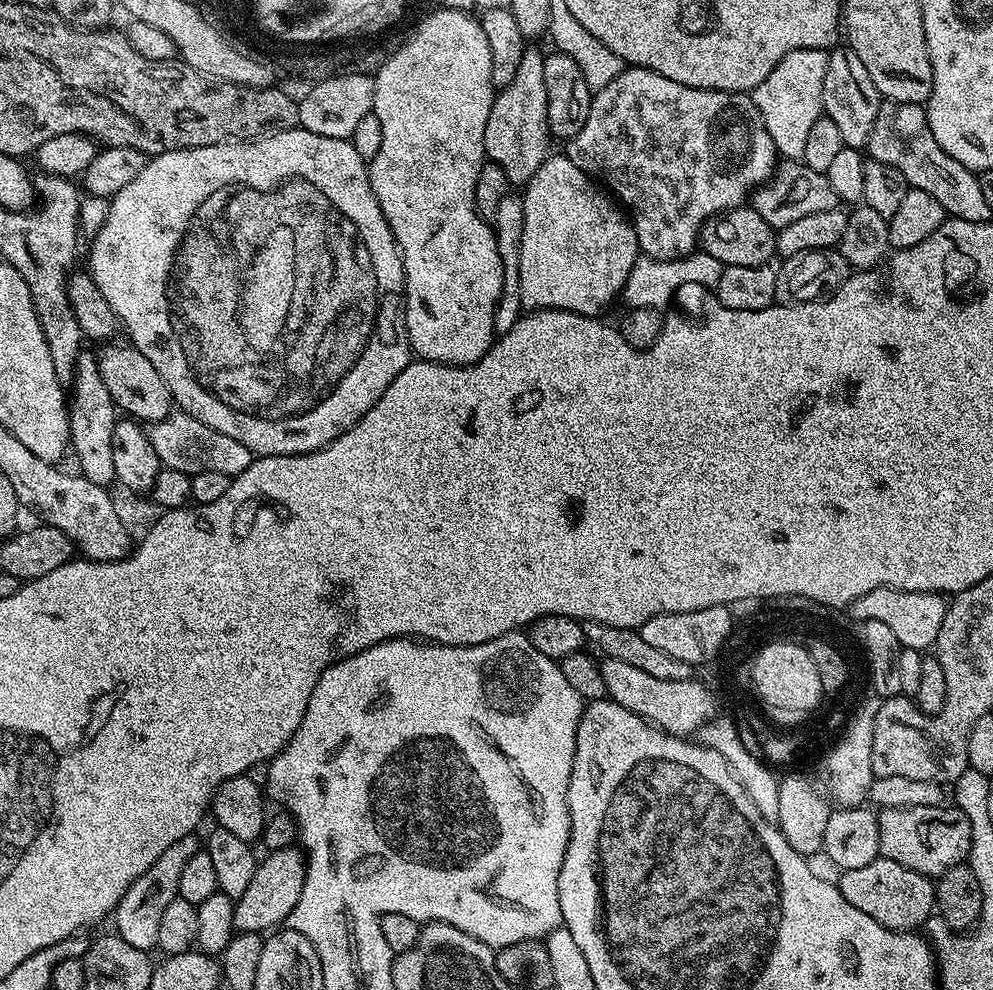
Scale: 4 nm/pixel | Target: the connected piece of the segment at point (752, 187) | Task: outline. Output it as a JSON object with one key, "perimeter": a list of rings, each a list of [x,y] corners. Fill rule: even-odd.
{"perimeter":[[[635,66],[625,67],[624,72],[618,74],[618,78],[614,78],[614,82],[610,82],[610,86],[606,86],[602,90],[598,90],[594,93],[592,105],[590,106],[590,114],[586,114],[586,123],[582,126],[582,130],[578,130],[578,134],[574,134],[574,138],[570,138],[566,141],[566,155],[570,158],[570,162],[574,162],[574,166],[578,166],[578,170],[582,170],[587,176],[592,177],[593,180],[603,185],[603,187],[607,189],[625,209],[627,209],[630,213],[632,226],[636,230],[636,237],[640,243],[641,253],[649,260],[677,260],[678,258],[688,256],[690,253],[697,251],[701,228],[703,228],[709,220],[730,211],[731,208],[741,207],[741,205],[747,201],[744,199],[746,199],[747,196],[749,199],[761,184],[764,184],[772,177],[772,173],[775,172],[778,167],[778,153],[776,147],[770,138],[770,134],[766,134],[766,122],[762,122],[762,114],[758,114],[758,106],[754,106],[751,95],[742,92],[719,92],[718,90],[706,90],[705,88],[695,88],[694,86],[682,86],[682,82],[674,82],[670,78],[666,78],[654,70],[650,70],[649,68],[637,68]]]}

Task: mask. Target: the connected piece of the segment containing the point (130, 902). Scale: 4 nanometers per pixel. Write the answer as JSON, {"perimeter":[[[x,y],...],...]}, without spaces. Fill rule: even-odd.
{"perimeter":[[[193,834],[186,838],[178,838],[178,842],[174,842],[174,846],[165,850],[158,862],[154,862],[154,866],[150,866],[150,870],[146,870],[146,874],[139,876],[130,886],[130,890],[122,894],[114,913],[114,932],[126,942],[130,942],[130,946],[143,952],[156,948],[162,913],[166,911],[166,906],[170,906],[170,902],[174,902],[174,898],[180,895],[178,882],[182,879],[182,870],[186,862],[190,862],[190,858],[194,858],[194,854],[201,851],[202,840],[198,837],[199,835]]]}

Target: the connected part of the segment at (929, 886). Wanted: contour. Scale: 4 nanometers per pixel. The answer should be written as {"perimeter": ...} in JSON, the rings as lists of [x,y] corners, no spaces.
{"perimeter":[[[877,858],[867,866],[857,866],[854,870],[843,869],[839,875],[838,887],[842,898],[890,930],[910,932],[919,929],[919,924],[926,923],[928,915],[933,915],[936,907],[935,883],[914,870],[906,870],[906,866],[898,862]]]}

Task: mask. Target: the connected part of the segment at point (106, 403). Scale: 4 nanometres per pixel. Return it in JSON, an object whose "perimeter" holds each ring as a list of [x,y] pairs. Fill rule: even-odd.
{"perimeter":[[[88,350],[81,351],[70,385],[70,407],[68,410],[70,434],[68,439],[71,455],[76,455],[76,460],[80,463],[79,475],[95,484],[108,486],[116,479],[113,439],[117,419],[118,409],[110,398],[110,390],[106,390],[106,382],[102,382],[102,370],[98,370],[96,356],[93,353],[88,353]]]}

